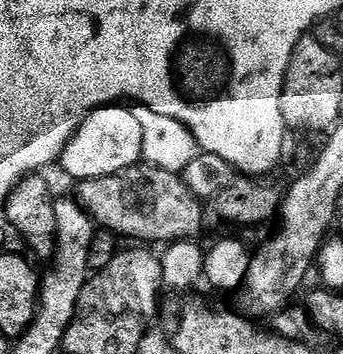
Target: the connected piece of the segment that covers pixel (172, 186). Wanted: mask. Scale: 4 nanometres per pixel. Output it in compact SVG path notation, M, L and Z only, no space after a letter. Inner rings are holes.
M139 165L120 173L83 179L77 187L78 203L99 228L142 245L169 245L175 241L193 240L198 237L194 235L201 233L202 222L208 219L203 200L194 196L177 171Z

